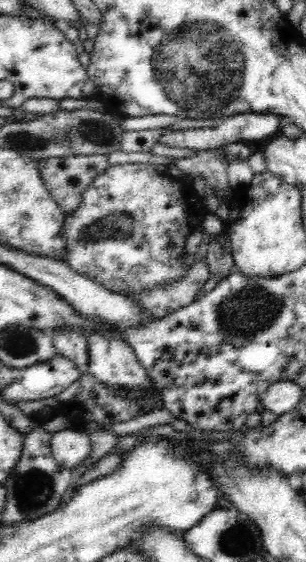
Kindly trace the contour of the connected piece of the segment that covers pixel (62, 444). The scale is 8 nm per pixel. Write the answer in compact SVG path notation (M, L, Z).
M75 426L52 433L50 449L56 463L70 470L87 457L90 444L86 433L79 433Z

